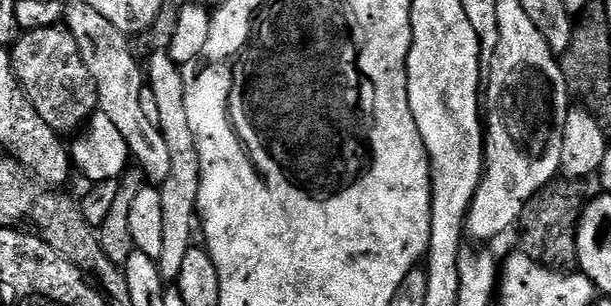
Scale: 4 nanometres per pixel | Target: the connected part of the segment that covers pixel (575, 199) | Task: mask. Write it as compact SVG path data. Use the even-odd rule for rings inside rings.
M556 180L541 188L524 206L518 219L519 249L539 266L568 272L577 265L576 233L586 205L585 183L580 180Z

